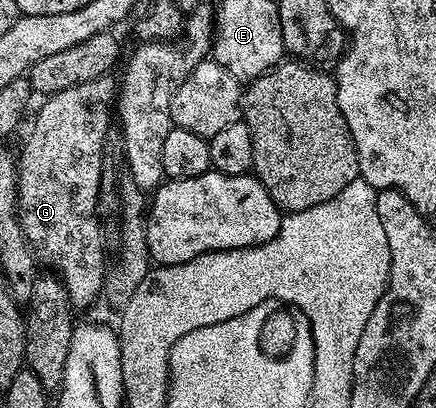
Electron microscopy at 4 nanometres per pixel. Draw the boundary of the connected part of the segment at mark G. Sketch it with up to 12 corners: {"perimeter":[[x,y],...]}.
{"perimeter":[[113,76],[51,93],[18,162],[18,222],[75,310],[108,257],[98,194]]}

